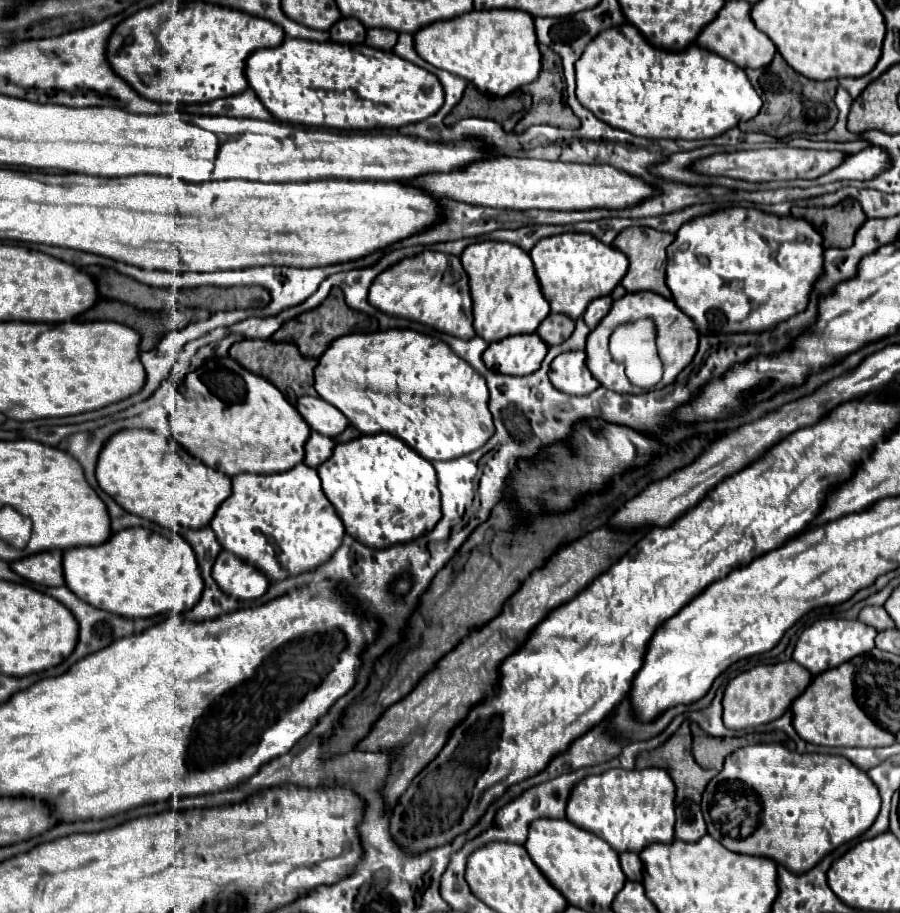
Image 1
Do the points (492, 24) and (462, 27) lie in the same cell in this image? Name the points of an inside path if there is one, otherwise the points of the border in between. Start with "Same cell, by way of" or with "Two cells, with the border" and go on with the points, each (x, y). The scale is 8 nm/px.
Same cell, by way of (481, 16)

